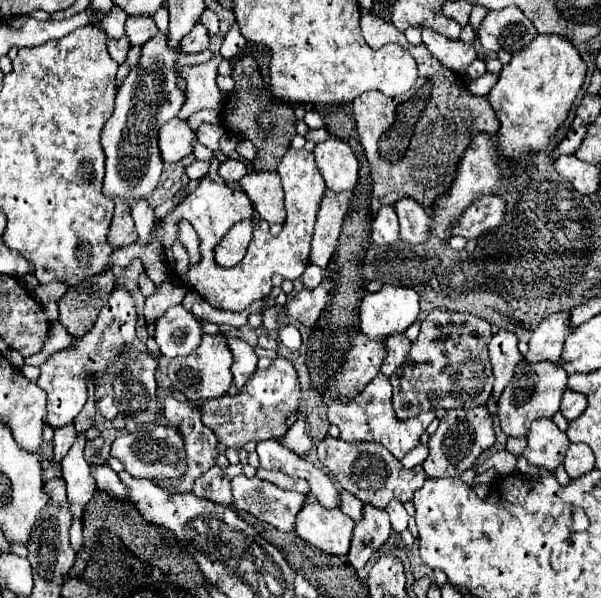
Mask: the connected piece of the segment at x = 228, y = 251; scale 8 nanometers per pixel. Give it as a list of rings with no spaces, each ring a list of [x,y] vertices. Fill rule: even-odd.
[[[240,221],[236,223],[226,237],[216,247],[216,263],[222,267],[234,267],[238,265],[244,255],[246,247],[252,239],[252,221]]]

